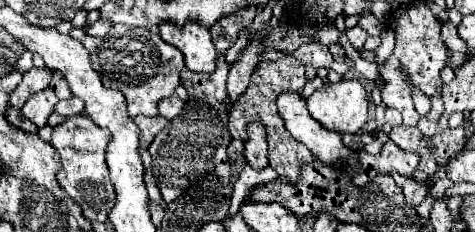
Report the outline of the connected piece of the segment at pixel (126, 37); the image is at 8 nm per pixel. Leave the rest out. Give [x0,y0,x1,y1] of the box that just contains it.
[82,25,184,117]

